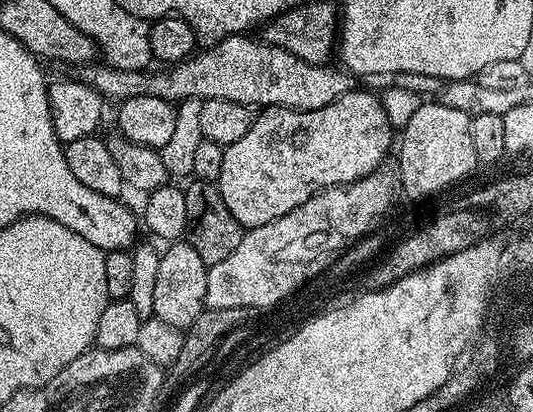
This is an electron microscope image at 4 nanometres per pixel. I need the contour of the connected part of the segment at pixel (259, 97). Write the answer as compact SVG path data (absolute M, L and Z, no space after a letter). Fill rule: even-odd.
M232 34L230 38L224 38L219 42L219 44L215 44L214 47L207 47L202 49L200 52L194 53L192 56L186 58L184 62L170 65L168 68L157 68L161 70L155 71L154 74L149 74L150 72L146 72L145 70L120 70L119 68L115 68L114 66L110 66L108 64L102 64L102 66L97 66L98 64L86 64L80 67L79 78L80 81L86 82L89 86L93 86L95 88L95 92L99 92L102 98L106 100L112 100L112 98L117 98L116 100L124 100L146 94L147 96L159 96L163 100L167 100L168 102L172 102L174 104L179 104L188 98L200 98L202 100L235 100L239 104L254 108L285 106L288 110L314 110L315 108L323 108L327 104L331 104L335 100L339 100L339 96L346 94L348 90L354 89L354 75L350 74L349 71L344 68L338 68L336 65L333 67L333 64L326 64L323 66L307 64L307 60L299 60L299 56L291 56L291 52L287 52L283 48L272 46L272 44L264 40L258 40L258 42L256 42L255 39L249 37L253 36L246 36L245 34Z

